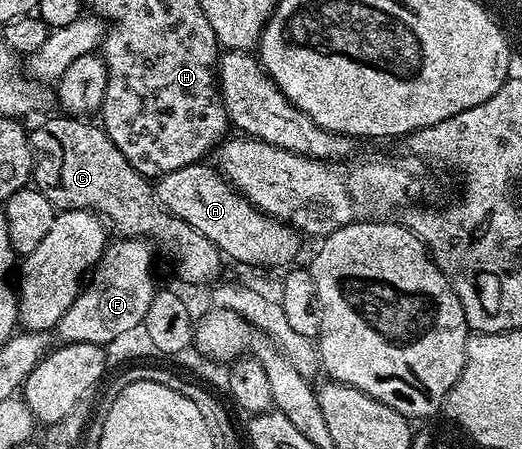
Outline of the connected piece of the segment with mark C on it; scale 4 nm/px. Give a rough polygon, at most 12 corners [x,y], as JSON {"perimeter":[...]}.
{"perimeter":[[101,124],[29,130],[33,188],[149,239],[184,284],[221,278],[224,254],[159,205]]}

